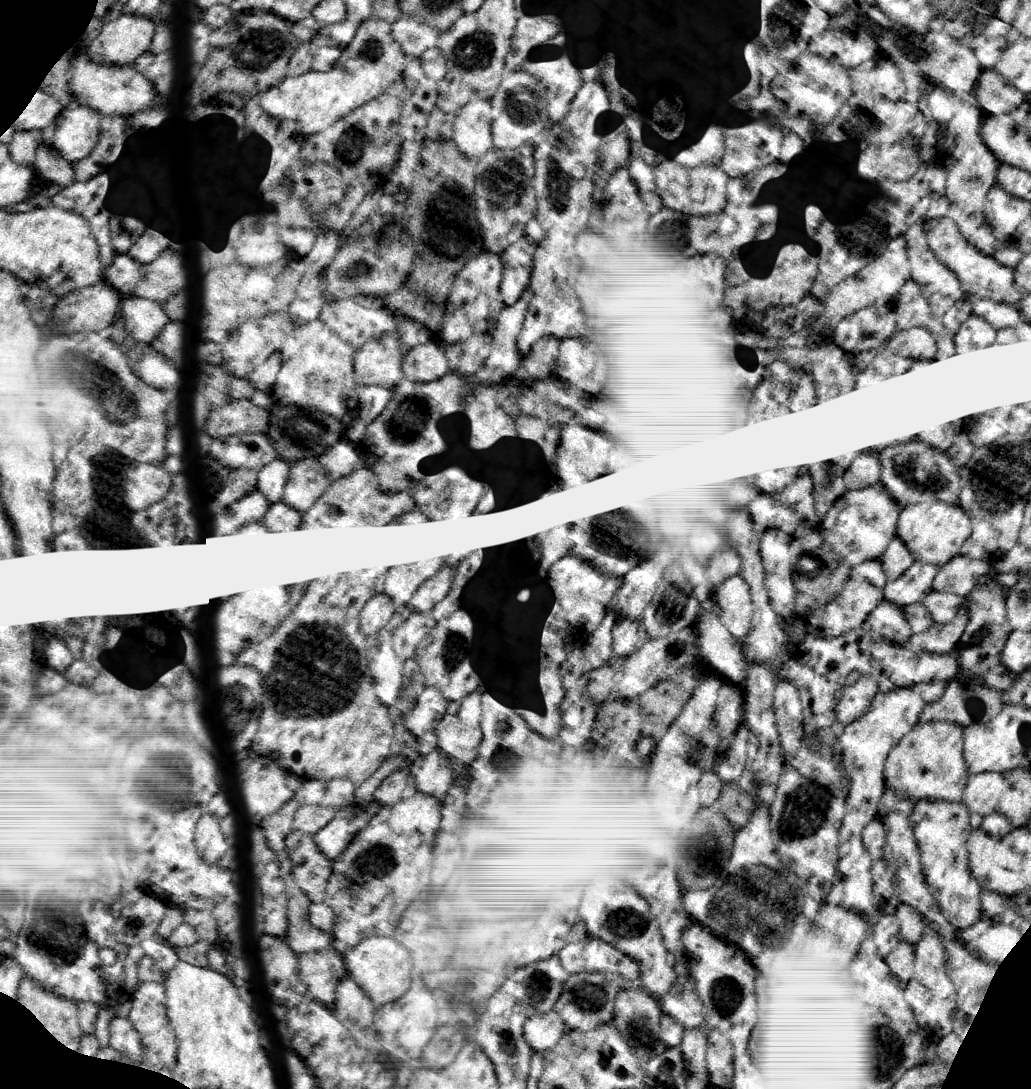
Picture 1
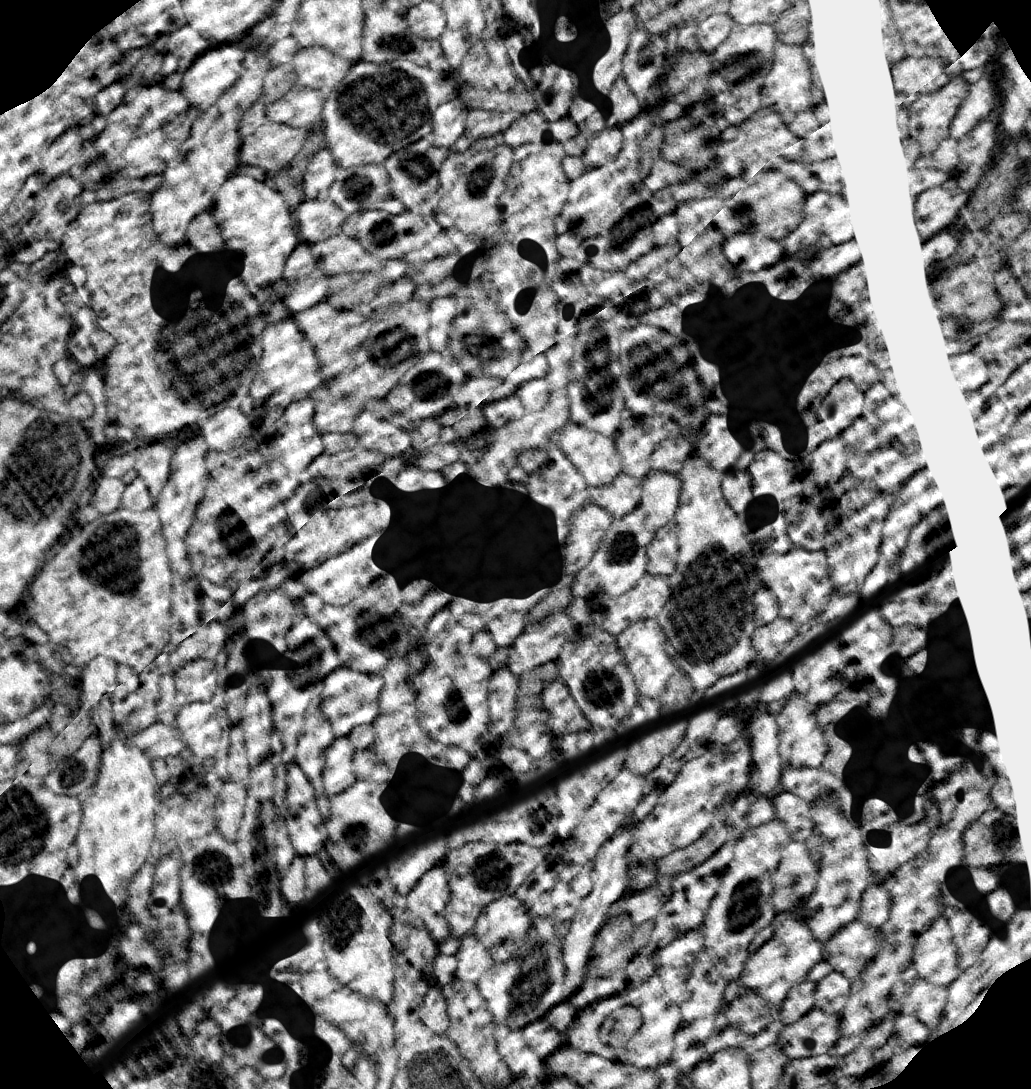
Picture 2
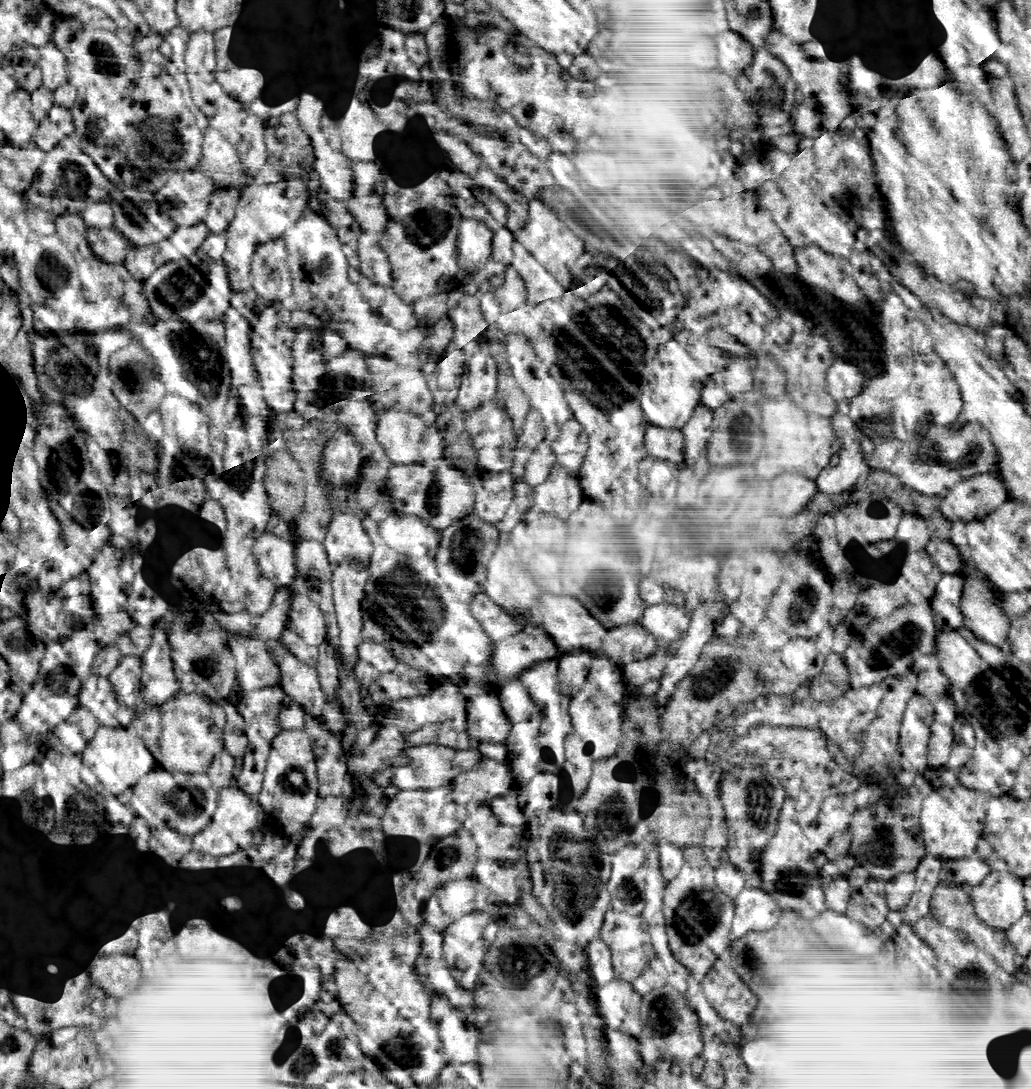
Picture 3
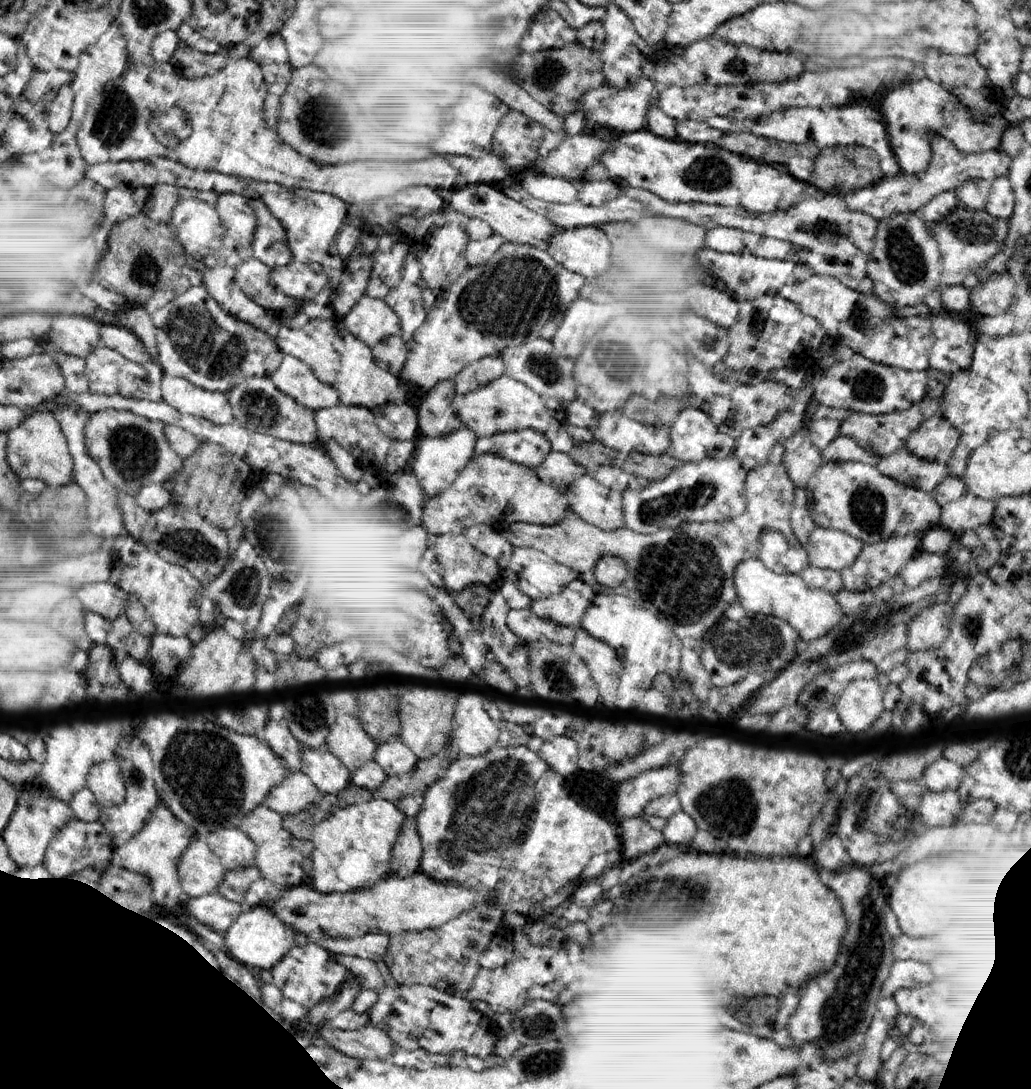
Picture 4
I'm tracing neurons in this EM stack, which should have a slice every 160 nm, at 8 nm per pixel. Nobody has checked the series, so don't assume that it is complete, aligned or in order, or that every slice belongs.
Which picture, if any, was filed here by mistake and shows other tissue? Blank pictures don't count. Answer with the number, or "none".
none

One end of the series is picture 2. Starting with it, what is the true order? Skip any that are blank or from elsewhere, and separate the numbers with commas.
2, 4, 3, 1

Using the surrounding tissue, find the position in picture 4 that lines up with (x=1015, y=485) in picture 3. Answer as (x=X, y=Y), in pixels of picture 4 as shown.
(x=405, y=874)

